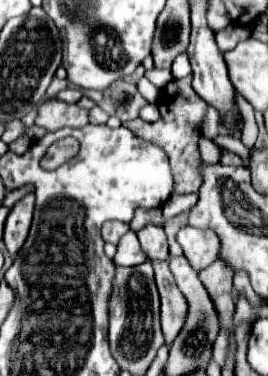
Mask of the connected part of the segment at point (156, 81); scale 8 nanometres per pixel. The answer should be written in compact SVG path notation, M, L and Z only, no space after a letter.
M153 68L151 70L146 70L144 76L159 89L163 89L163 87L173 79L170 69Z

